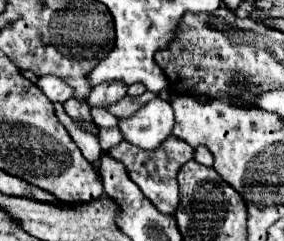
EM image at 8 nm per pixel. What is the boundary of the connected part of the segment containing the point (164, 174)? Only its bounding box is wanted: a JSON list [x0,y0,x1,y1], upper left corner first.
[107,138,195,214]

